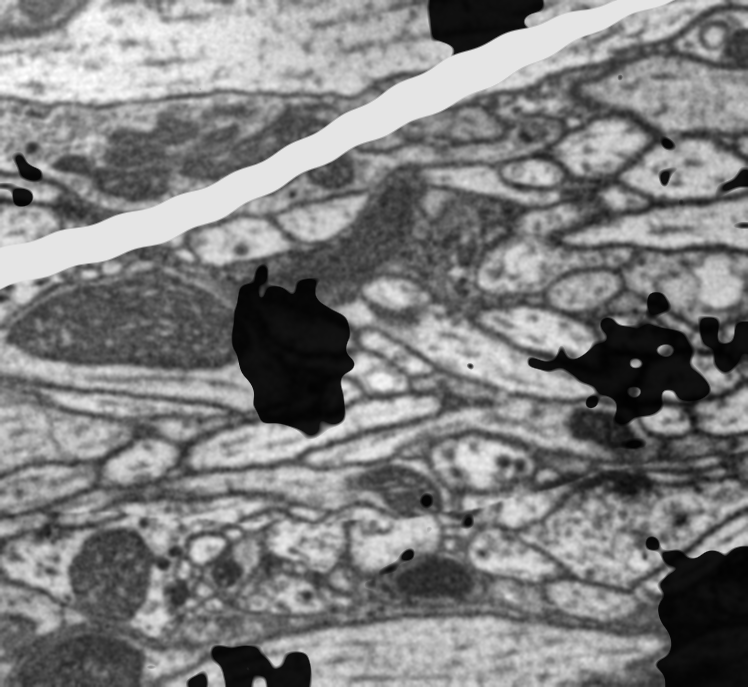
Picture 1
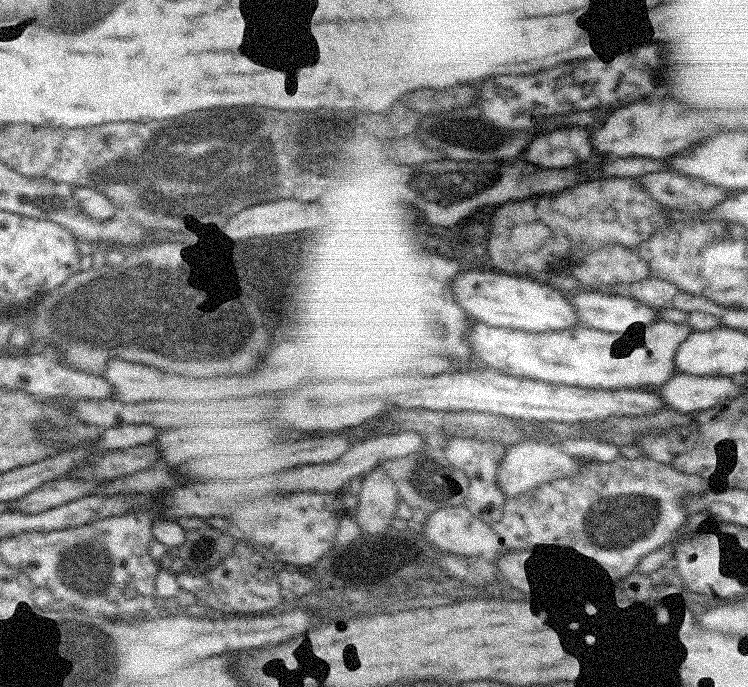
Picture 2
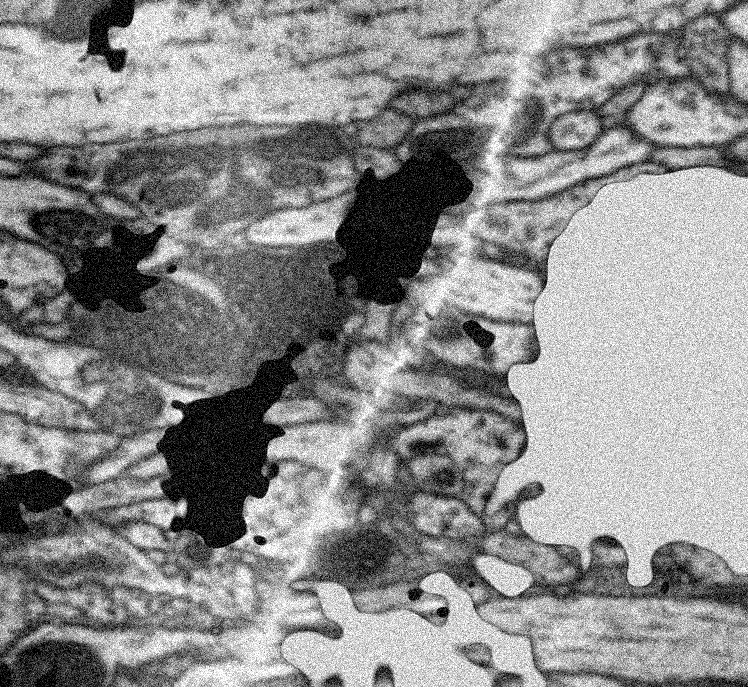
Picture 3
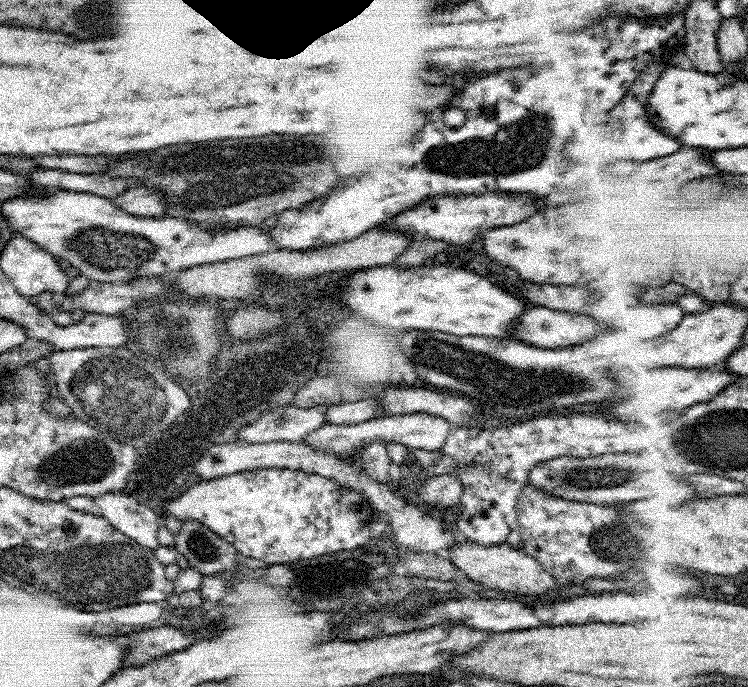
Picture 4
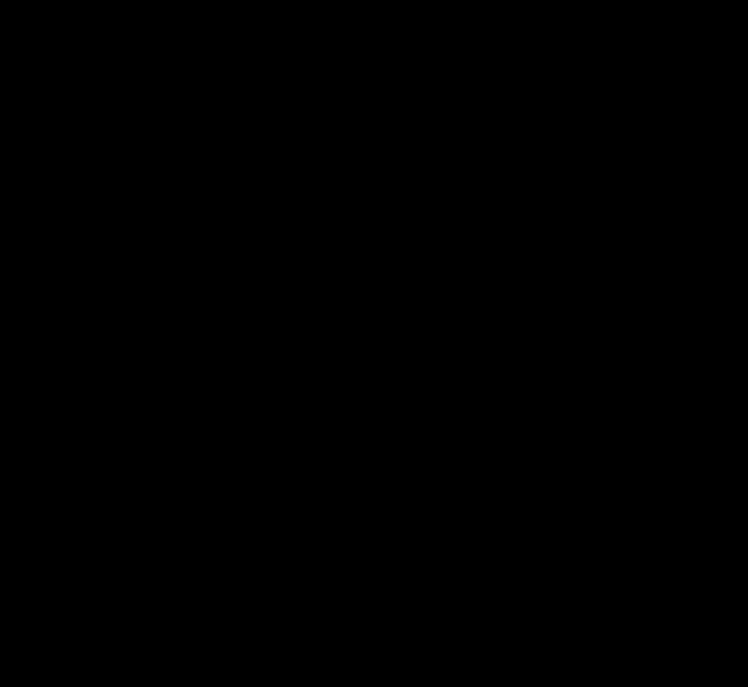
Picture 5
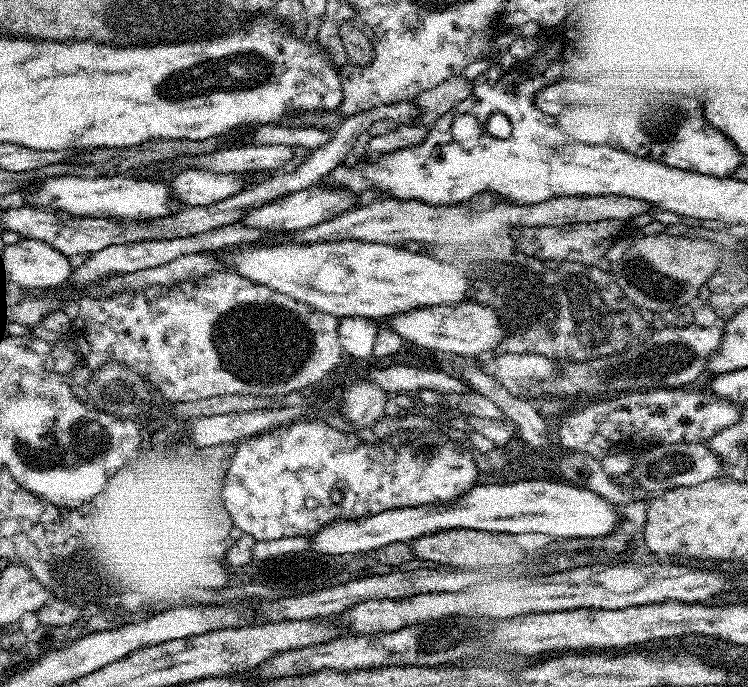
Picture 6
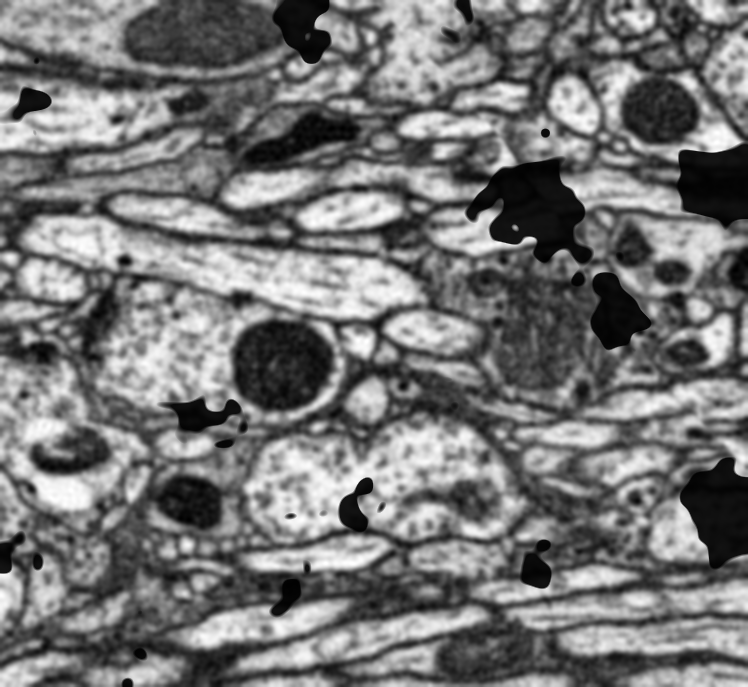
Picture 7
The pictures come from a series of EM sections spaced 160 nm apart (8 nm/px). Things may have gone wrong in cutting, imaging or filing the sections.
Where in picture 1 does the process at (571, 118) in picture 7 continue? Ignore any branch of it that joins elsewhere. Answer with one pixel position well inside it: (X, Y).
(530, 173)

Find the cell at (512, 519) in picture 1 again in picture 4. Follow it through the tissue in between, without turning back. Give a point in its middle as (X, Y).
(611, 478)

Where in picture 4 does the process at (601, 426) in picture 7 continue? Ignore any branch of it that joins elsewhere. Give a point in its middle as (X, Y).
(420, 430)

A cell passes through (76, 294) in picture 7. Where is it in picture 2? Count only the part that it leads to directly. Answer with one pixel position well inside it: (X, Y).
(27, 259)

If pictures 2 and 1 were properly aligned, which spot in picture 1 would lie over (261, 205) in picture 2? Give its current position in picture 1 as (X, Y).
(248, 223)

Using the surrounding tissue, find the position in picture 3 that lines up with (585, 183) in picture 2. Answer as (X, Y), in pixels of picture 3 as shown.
(589, 174)

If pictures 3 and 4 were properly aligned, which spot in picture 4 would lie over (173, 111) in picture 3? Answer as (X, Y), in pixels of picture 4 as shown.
(179, 113)

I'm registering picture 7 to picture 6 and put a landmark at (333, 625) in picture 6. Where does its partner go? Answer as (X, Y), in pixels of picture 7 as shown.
(343, 637)

